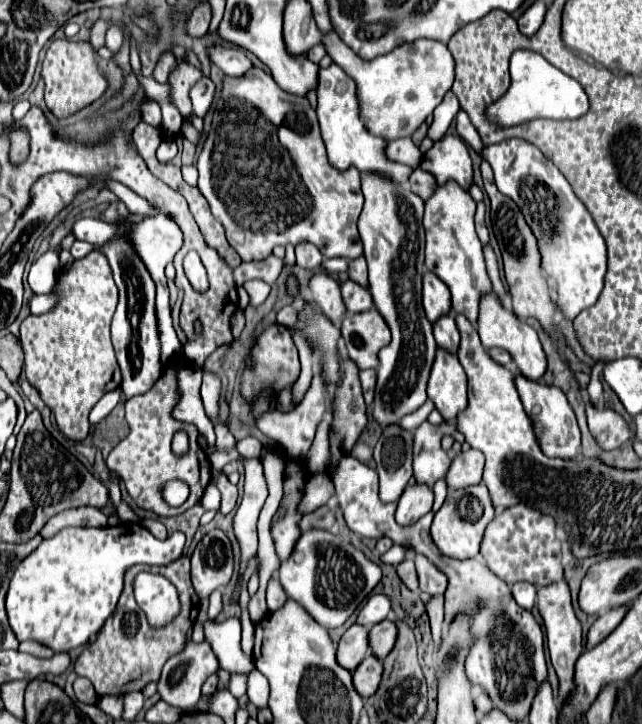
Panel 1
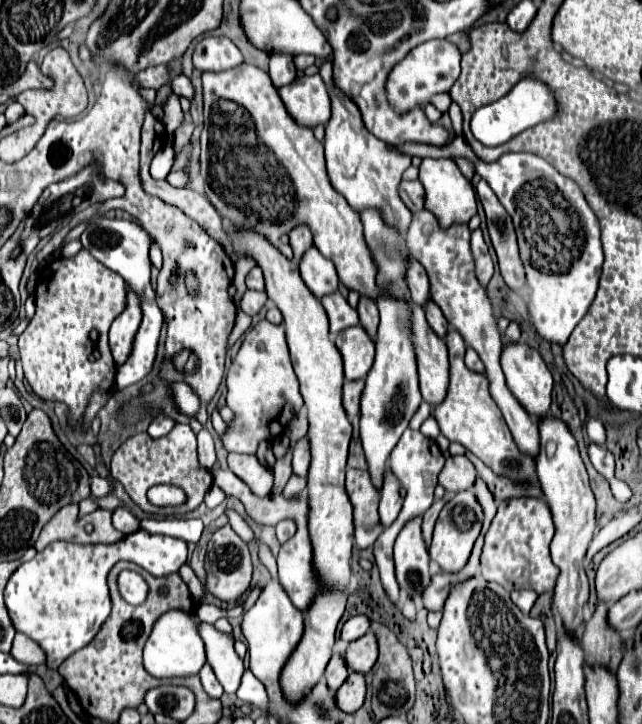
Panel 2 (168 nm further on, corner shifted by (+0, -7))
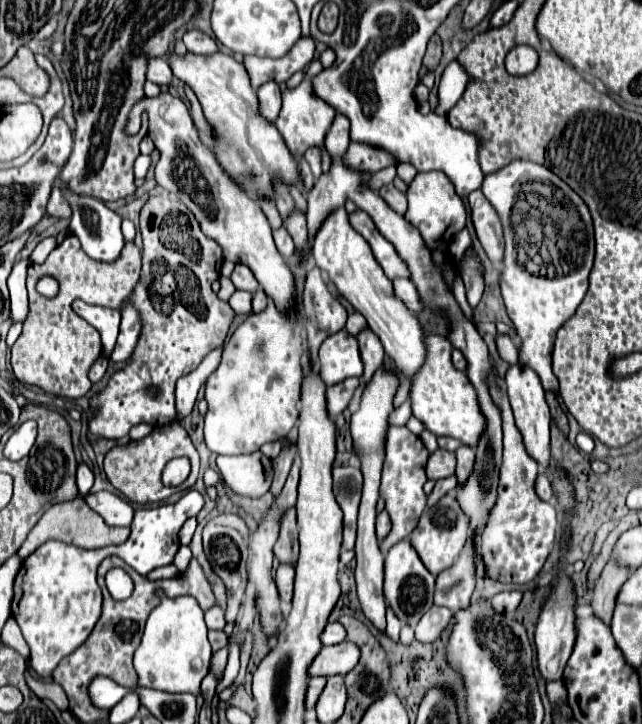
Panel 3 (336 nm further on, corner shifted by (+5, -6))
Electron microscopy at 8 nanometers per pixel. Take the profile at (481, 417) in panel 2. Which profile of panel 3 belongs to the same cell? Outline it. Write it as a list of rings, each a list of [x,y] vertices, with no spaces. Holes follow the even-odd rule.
[[[438,334],[428,336],[426,346],[428,346],[426,366],[422,366],[422,370],[414,376],[412,382],[412,392],[410,392],[412,412],[418,420],[424,422],[426,430],[430,430],[432,434],[450,436],[460,440],[464,446],[476,448],[488,426],[486,416],[482,414],[478,404],[478,394],[472,382],[468,380],[468,376],[454,368],[450,358],[452,344],[446,342],[444,336]]]

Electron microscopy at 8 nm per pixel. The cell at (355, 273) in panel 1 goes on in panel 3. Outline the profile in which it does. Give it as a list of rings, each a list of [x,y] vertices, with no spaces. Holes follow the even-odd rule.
[[[370,328],[360,330],[360,334],[356,338],[360,344],[362,362],[364,362],[364,382],[368,382],[372,378],[372,374],[376,372],[376,368],[384,362],[384,348],[382,348],[380,338]]]

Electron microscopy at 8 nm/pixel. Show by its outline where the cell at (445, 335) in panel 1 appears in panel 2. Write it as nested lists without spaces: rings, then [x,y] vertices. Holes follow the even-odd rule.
[[[431,299],[425,303],[425,315],[427,315],[427,321],[429,321],[431,329],[443,339],[443,335],[447,335],[447,319],[443,317],[439,307]]]

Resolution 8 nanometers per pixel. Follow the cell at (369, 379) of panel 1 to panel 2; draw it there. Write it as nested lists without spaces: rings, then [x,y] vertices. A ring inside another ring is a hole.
[[[365,379],[345,381],[343,385],[343,407],[349,417],[359,415],[359,397],[361,397],[363,387],[365,387]]]

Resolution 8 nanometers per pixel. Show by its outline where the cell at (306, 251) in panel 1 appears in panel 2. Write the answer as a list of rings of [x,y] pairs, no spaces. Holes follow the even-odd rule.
[[[295,227],[295,231],[291,231],[291,233],[289,233],[289,241],[291,241],[291,247],[293,247],[295,259],[299,261],[299,259],[301,259],[301,255],[305,253],[305,249],[313,243],[309,227]]]

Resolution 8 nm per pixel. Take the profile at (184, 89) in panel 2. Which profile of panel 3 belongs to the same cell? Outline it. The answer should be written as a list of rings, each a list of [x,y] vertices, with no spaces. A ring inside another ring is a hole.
[[[154,58],[154,60],[150,60],[146,78],[158,86],[168,86],[172,82],[174,74],[170,70],[170,64],[164,58]]]

